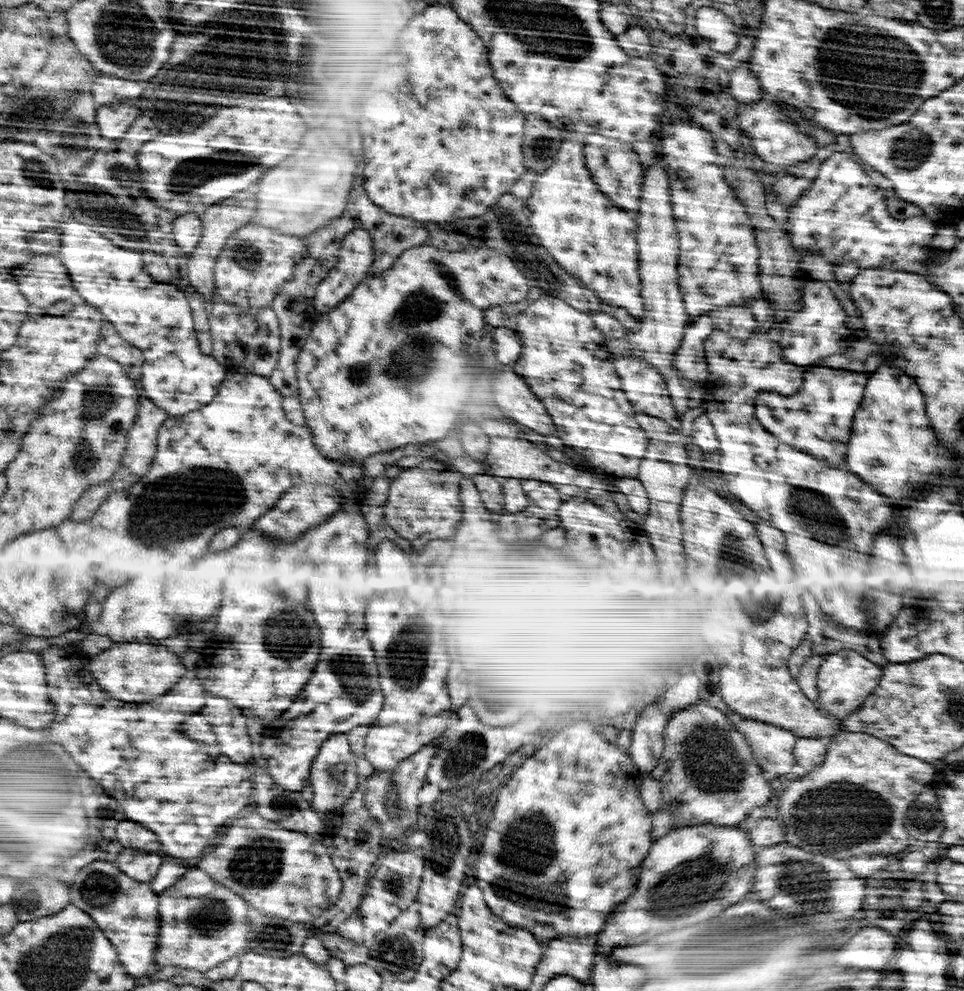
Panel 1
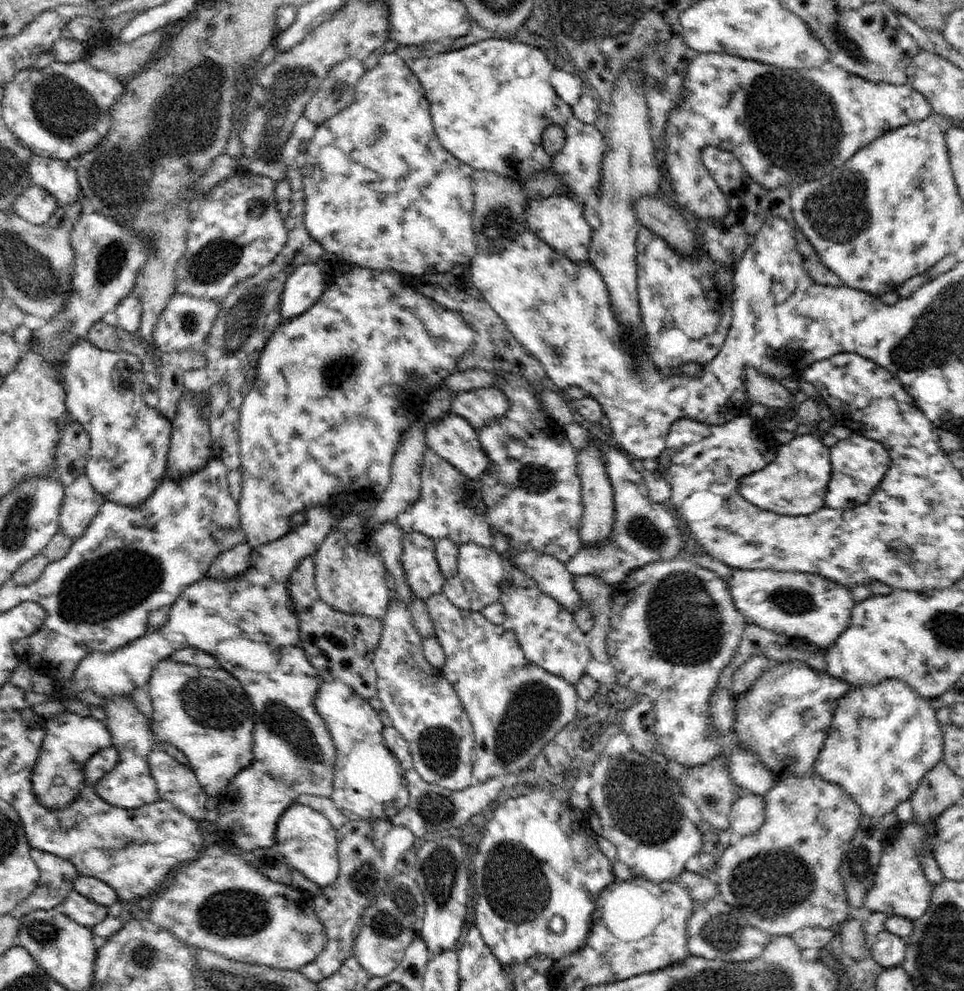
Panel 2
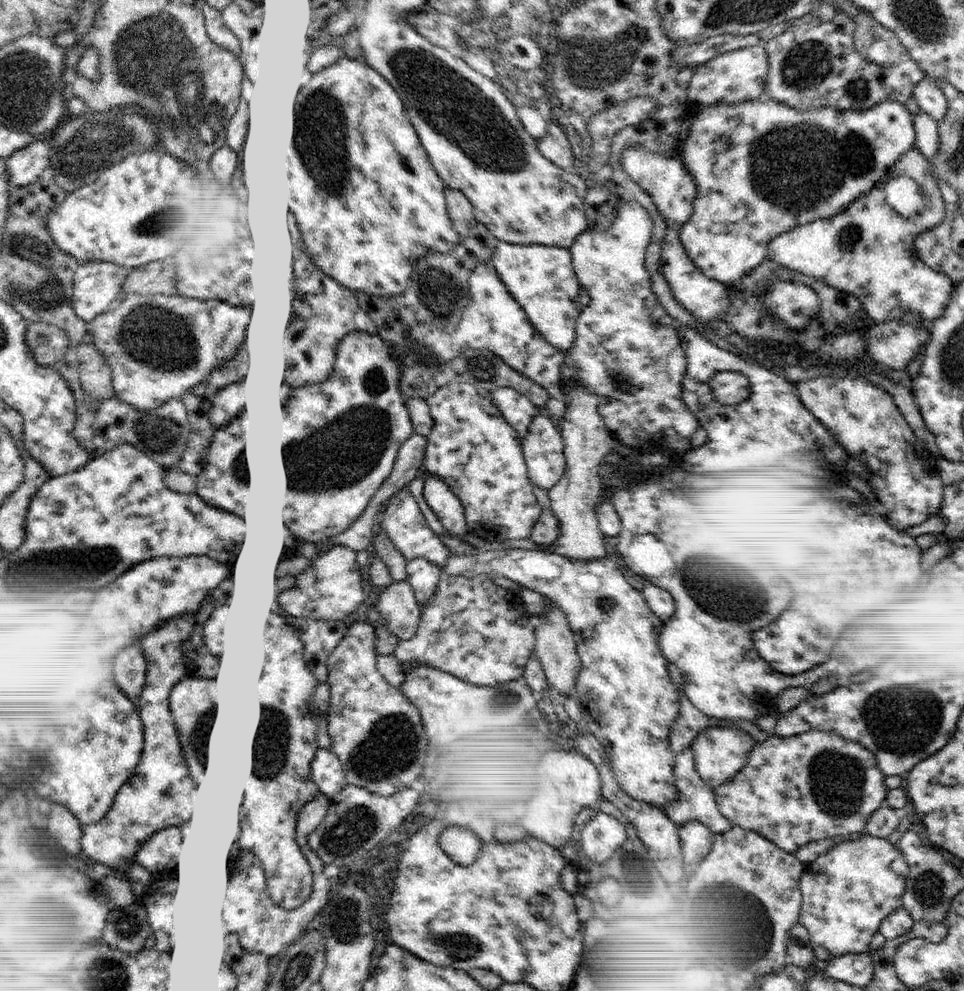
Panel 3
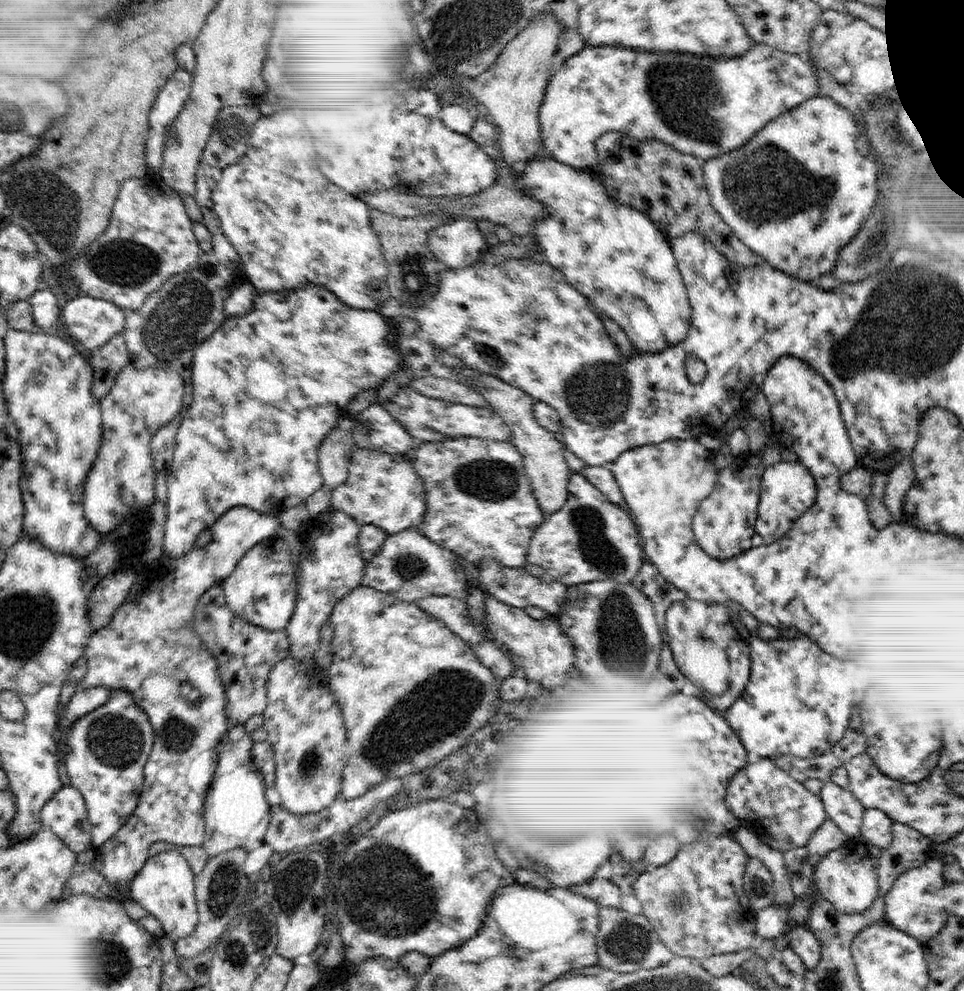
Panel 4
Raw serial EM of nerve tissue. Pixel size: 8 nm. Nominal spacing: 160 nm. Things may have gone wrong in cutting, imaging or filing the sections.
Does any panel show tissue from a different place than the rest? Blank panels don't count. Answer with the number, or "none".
none

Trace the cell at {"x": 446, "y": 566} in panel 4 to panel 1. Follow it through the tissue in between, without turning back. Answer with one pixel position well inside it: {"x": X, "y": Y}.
{"x": 544, "y": 497}

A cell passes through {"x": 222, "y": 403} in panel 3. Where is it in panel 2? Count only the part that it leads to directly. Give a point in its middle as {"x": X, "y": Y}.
{"x": 303, "y": 288}

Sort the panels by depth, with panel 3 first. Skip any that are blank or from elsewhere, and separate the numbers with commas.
3, 1, 2, 4

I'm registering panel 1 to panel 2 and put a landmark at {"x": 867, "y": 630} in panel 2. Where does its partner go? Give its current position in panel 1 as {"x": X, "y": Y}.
{"x": 912, "y": 626}

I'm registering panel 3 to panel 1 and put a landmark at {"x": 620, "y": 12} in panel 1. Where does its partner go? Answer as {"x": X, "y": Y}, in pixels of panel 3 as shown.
{"x": 546, "y": 125}

